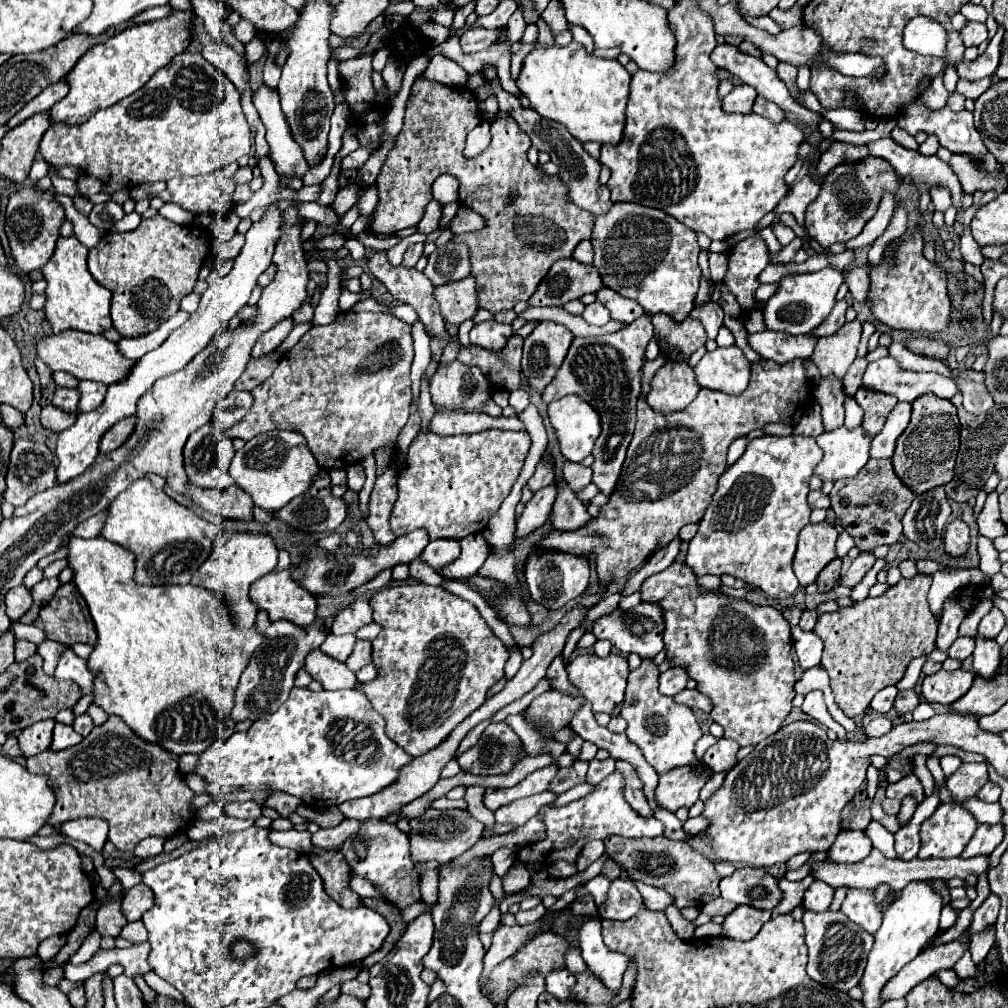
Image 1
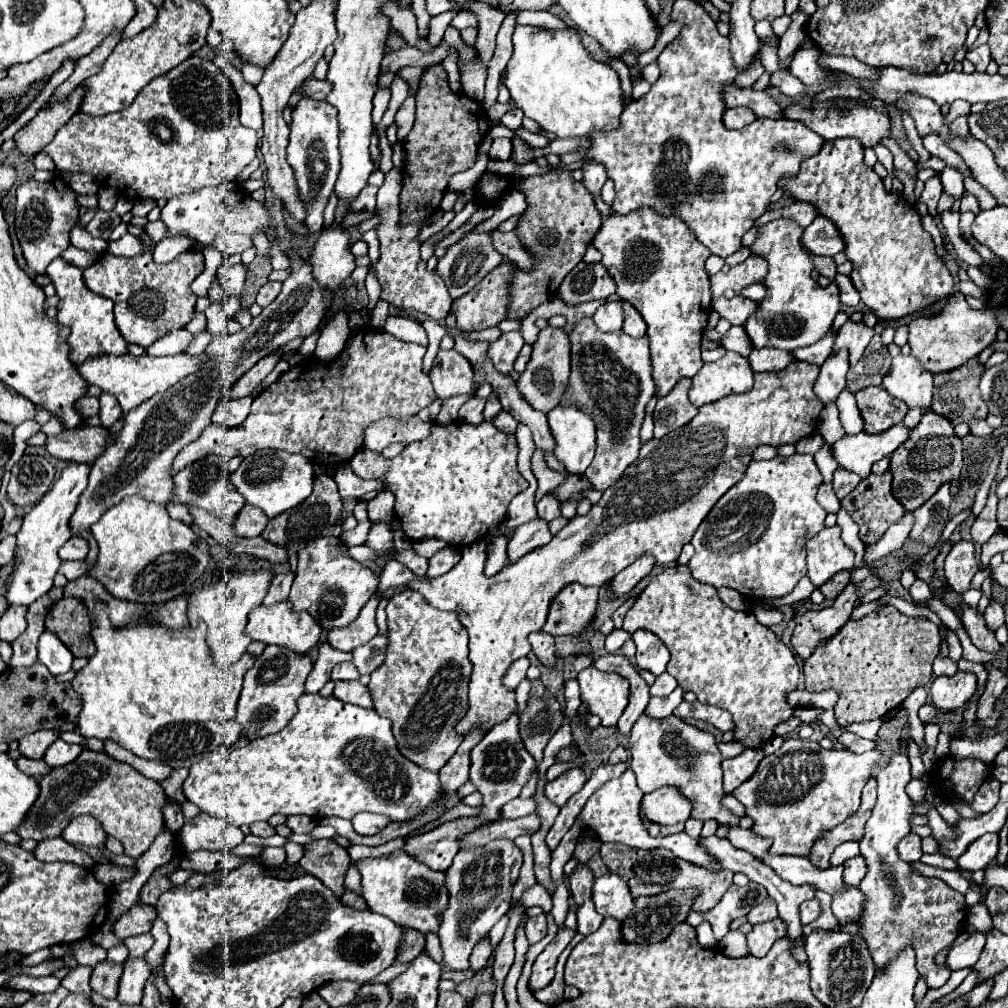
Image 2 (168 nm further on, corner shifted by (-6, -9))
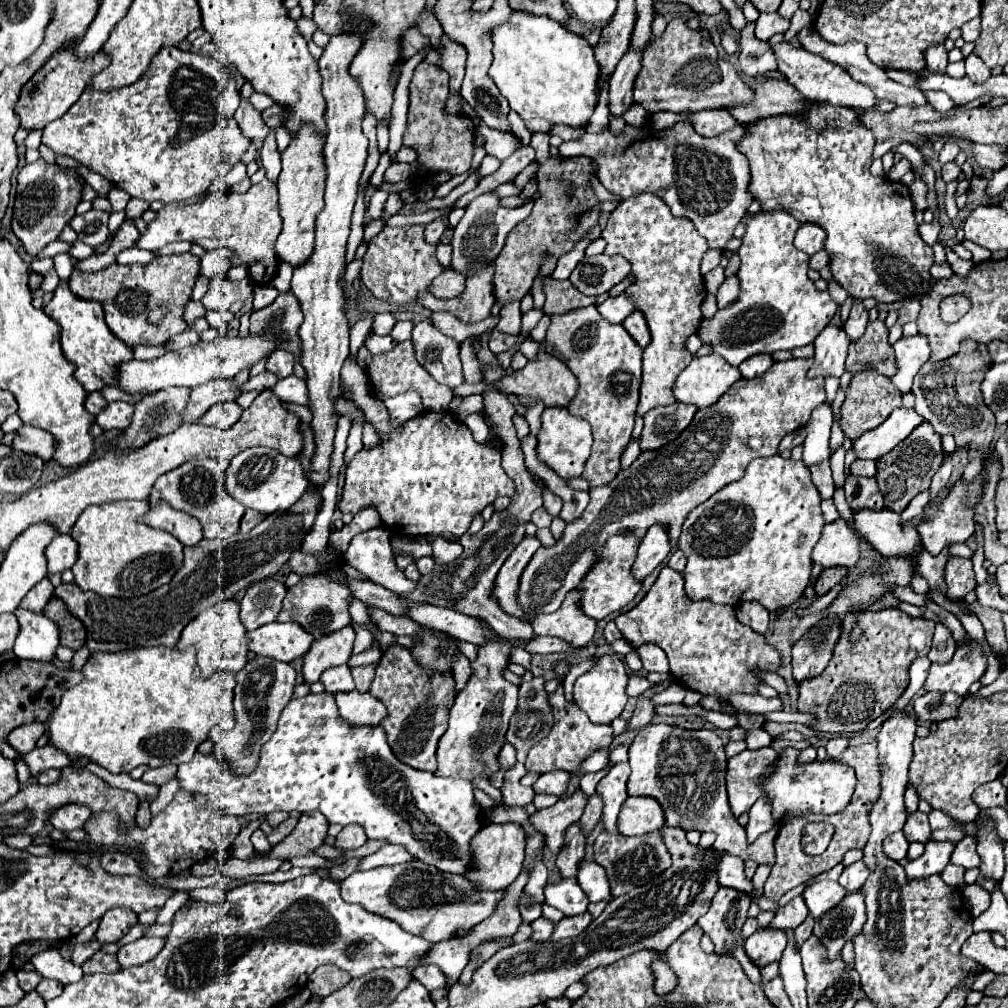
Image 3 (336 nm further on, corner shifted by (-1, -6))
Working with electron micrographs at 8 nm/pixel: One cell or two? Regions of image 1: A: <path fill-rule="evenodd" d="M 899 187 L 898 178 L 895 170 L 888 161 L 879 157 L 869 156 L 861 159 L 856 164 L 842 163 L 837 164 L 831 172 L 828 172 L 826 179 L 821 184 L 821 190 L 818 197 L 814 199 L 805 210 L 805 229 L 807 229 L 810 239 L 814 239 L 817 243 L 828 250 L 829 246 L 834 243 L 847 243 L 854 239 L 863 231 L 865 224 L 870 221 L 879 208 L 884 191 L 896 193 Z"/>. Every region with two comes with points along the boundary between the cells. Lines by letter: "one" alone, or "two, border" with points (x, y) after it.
A: one

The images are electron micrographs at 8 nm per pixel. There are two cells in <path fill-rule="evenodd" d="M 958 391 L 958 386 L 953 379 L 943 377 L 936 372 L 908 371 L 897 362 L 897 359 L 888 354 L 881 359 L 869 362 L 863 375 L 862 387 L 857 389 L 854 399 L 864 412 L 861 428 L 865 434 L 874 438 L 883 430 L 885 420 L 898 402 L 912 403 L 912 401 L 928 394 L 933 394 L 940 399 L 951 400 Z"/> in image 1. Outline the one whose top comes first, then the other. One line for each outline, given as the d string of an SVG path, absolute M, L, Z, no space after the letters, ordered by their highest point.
M889 354L881 359L869 362L869 366L867 366L867 370L863 375L862 386L872 392L881 392L897 397L898 402L908 403L912 403L912 401L928 394L933 394L940 399L951 400L959 391L953 379L943 377L943 375L936 372L918 373L917 371L908 371Z
M863 386L857 389L854 399L864 412L861 428L871 438L883 430L885 420L898 403L897 397L881 392L872 392Z

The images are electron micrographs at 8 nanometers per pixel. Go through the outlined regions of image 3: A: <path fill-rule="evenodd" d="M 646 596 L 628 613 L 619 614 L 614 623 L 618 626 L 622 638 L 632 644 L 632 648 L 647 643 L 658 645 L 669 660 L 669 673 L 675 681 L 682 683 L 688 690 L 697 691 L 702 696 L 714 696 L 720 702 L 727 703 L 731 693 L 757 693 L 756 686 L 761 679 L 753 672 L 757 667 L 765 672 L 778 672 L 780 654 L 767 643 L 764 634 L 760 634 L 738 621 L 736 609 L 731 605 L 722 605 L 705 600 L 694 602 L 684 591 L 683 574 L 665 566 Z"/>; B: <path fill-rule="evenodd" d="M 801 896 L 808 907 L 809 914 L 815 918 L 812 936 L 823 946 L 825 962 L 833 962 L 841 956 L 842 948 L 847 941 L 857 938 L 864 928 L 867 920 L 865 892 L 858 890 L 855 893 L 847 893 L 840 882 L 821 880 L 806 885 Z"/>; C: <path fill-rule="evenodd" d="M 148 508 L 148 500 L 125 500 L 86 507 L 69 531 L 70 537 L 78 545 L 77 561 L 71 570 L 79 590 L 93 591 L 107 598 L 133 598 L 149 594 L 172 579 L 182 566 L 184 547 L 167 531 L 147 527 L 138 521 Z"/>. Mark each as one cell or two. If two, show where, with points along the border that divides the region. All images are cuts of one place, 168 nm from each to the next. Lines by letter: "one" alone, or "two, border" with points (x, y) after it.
A: one
B: two, border (847, 893), (836, 906), (831, 907), (815, 918)
C: one

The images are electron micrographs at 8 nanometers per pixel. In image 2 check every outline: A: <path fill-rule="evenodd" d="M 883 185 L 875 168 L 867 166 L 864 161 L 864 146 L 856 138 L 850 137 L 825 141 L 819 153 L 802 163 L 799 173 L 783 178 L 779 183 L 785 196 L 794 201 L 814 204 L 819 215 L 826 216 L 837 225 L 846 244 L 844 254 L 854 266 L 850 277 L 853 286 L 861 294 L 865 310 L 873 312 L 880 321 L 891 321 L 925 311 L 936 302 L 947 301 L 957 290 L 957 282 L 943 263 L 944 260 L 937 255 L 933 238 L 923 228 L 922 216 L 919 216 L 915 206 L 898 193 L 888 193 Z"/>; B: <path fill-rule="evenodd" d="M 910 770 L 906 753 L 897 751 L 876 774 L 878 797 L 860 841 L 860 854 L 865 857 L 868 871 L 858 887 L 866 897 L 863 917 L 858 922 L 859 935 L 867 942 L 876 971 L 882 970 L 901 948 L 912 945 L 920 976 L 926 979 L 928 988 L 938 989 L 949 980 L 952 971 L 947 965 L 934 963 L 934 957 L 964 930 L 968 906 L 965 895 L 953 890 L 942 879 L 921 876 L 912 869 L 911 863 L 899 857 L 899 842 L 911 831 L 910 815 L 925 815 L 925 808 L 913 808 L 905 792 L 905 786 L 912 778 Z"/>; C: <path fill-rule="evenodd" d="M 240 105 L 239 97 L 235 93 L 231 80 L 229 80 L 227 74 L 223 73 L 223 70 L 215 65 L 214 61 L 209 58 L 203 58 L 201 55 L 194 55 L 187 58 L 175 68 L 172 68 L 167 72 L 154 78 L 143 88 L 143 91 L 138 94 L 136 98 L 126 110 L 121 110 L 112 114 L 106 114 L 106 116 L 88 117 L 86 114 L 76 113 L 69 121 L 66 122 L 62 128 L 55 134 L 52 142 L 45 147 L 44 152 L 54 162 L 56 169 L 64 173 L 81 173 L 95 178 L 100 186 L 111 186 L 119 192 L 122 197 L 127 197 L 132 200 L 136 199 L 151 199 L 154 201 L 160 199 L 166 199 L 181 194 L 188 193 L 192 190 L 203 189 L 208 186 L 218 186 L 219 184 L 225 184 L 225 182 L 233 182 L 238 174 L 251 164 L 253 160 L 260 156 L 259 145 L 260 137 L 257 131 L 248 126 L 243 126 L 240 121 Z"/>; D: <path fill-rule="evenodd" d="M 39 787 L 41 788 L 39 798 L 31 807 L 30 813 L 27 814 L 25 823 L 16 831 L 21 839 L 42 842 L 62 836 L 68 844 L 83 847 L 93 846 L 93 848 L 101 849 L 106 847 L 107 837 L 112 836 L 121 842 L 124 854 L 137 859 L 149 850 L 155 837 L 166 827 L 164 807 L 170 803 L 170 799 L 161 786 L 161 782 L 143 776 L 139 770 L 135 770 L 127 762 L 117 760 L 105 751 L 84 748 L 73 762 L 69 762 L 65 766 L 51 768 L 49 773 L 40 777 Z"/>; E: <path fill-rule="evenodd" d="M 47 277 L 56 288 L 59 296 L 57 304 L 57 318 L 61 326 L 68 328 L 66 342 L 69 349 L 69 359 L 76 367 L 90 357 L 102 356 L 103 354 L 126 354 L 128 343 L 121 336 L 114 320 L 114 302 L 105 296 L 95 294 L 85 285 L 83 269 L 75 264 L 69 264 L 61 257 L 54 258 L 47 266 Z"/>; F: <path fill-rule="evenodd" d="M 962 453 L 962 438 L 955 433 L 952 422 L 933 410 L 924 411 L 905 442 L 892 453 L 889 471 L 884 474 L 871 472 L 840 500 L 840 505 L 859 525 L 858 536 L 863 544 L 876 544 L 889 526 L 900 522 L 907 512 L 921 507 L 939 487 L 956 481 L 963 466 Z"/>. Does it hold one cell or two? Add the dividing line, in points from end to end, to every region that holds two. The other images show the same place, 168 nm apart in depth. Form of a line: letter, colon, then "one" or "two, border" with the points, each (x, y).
A: one
B: one
C: one
D: two, border (62, 835), (62, 830), (72, 818), (89, 814), (100, 823), (108, 835)
E: one
F: two, border (889, 470), (892, 476), (891, 490), (893, 495), (907, 511)

